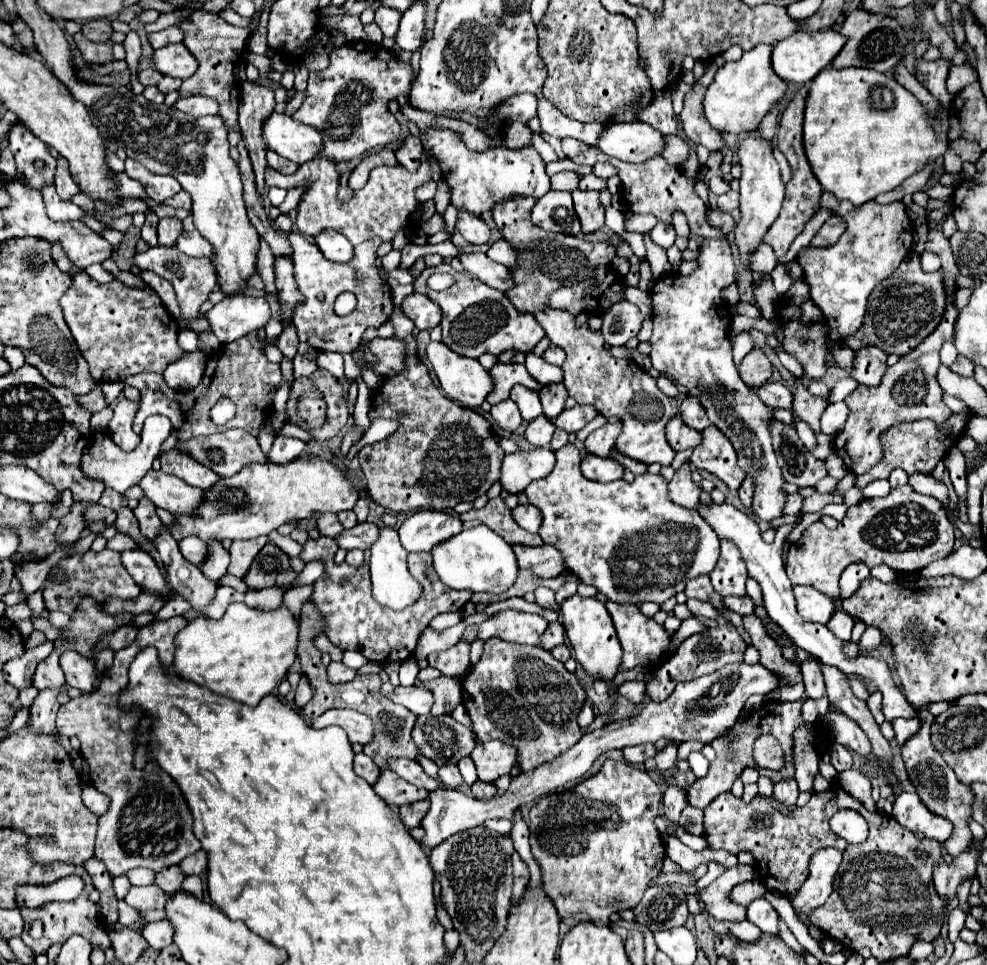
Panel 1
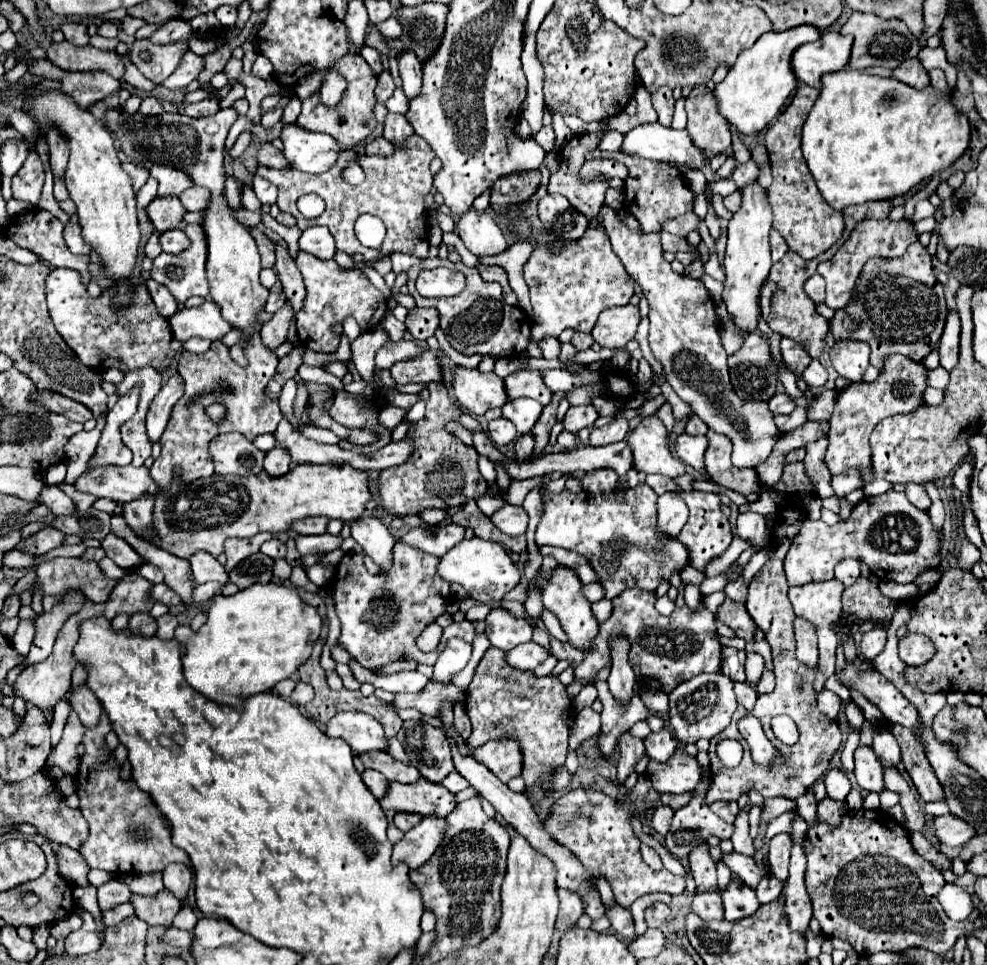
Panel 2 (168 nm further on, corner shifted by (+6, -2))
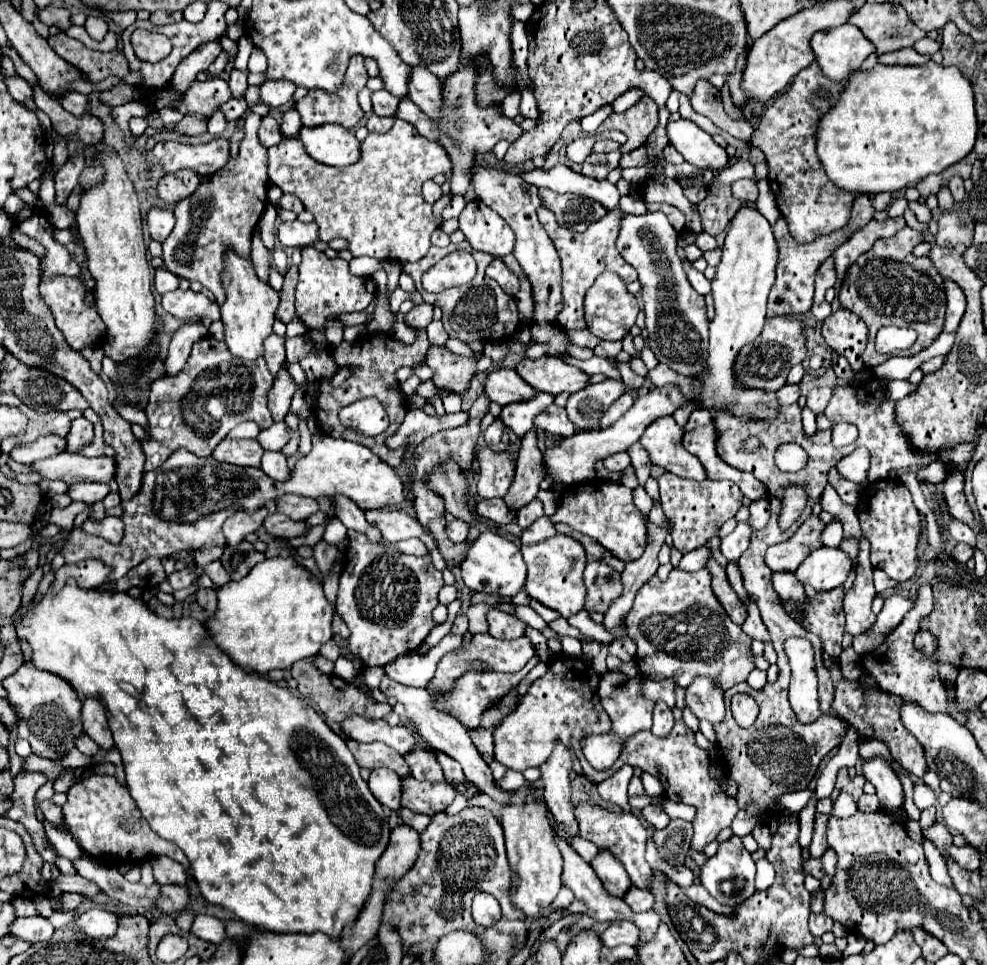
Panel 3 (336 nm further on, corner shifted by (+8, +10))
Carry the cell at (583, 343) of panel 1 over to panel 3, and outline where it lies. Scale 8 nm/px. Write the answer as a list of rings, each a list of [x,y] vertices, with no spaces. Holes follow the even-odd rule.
[[[662,417],[644,431],[640,443],[648,451],[650,461],[654,465],[682,479],[690,479],[690,481],[708,479],[700,459],[682,447],[682,435],[684,429],[676,425],[674,417]]]

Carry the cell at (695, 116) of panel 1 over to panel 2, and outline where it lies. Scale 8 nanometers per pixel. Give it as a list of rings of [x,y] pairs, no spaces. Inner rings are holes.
[[[706,85],[692,87],[690,95],[686,97],[686,113],[688,113],[688,127],[686,131],[692,137],[692,143],[702,149],[704,153],[726,153],[732,145],[730,141],[730,127],[718,111],[714,111],[714,95]]]

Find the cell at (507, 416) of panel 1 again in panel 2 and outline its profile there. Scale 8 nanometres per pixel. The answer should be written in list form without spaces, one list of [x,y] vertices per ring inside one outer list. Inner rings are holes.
[[[498,417],[488,423],[488,435],[498,447],[502,447],[502,445],[508,445],[510,441],[514,441],[518,433],[514,429],[514,423],[510,423],[510,419]]]

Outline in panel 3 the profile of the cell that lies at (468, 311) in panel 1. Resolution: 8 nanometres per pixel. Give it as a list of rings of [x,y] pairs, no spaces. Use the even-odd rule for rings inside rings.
[[[472,249],[470,253],[478,261],[478,273],[472,279],[472,283],[446,289],[446,291],[442,291],[438,295],[430,295],[430,293],[426,293],[422,289],[422,283],[420,283],[420,263],[404,263],[404,269],[416,281],[416,291],[424,297],[424,301],[442,307],[442,313],[444,313],[442,315],[442,323],[444,323],[444,329],[446,329],[446,333],[450,337],[460,339],[464,343],[468,343],[468,341],[498,341],[498,339],[510,339],[516,333],[518,325],[520,325],[518,323],[518,309],[516,309],[514,297],[506,295],[500,289],[500,285],[484,273],[486,267],[488,267],[488,263],[494,257],[492,255],[478,253],[476,249]]]

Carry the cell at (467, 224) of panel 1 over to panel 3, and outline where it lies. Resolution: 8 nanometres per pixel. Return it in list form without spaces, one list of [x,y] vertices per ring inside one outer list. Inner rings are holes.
[[[480,201],[466,203],[460,215],[460,229],[476,251],[504,257],[514,251],[514,233],[506,221]]]

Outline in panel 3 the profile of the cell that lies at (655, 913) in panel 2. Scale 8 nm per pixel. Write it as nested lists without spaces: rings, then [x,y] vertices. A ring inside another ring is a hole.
[[[632,885],[626,893],[624,893],[624,901],[630,905],[632,911],[640,913],[640,911],[650,911],[654,905],[654,897],[650,891],[640,889],[636,885]]]

